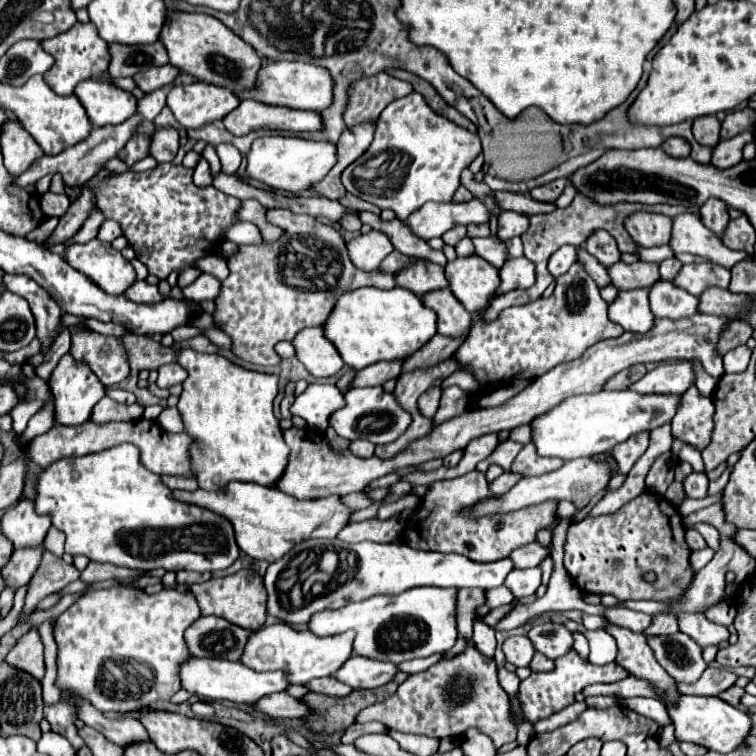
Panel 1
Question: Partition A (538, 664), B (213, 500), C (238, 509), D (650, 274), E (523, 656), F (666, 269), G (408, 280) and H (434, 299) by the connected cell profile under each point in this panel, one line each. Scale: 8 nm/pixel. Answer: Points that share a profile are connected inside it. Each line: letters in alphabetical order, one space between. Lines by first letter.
A
B C
D
E
F
G
H

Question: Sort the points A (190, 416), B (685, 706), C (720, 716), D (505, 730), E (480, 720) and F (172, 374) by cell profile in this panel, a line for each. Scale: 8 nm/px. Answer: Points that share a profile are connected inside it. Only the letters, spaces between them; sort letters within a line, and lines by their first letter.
A
B C
D E
F

